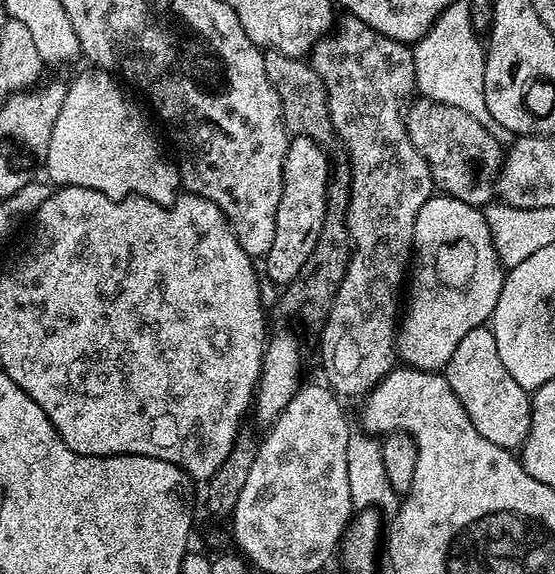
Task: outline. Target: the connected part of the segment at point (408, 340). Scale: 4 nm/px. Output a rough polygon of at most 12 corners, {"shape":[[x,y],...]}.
{"shape":[[419,209],[397,358],[437,373],[507,271],[484,214]]}

